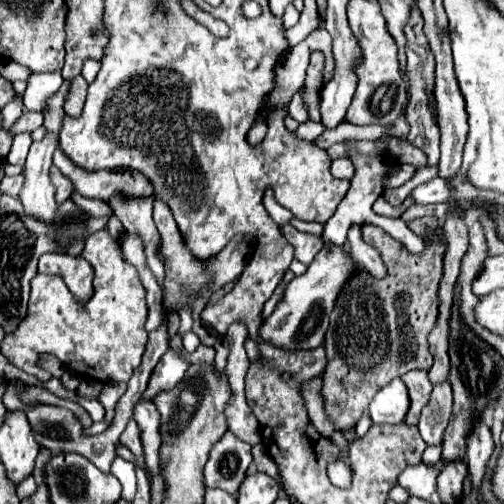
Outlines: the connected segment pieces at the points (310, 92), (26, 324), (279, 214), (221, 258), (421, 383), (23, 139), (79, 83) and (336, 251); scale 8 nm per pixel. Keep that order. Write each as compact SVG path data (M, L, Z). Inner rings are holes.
M314 51L308 66L308 76L302 86L302 98L308 108L308 116L314 122L320 122L320 90L322 90L322 68L324 68L324 54Z
M102 228L98 232L94 232L82 251L82 256L91 264L94 269L94 294L88 302L80 304L74 300L74 296L70 294L68 286L64 283L60 276L44 276L44 274L36 274L32 278L32 290L30 290L30 308L28 308L28 316L24 318L24 322L18 326L18 330L14 334L8 334L2 342L2 354L20 370L38 376L40 380L48 380L48 372L44 368L38 366L38 356L40 354L54 354L66 370L78 374L80 378L88 378L88 380L102 380L102 382L120 382L120 380L128 380L132 376L132 372L140 366L144 348L146 348L146 318L148 318L148 306L146 306L146 290L140 284L140 276L136 272L136 268L126 262L120 240L112 238L108 228Z
M266 188L266 192L264 192L264 208L268 210L270 218L272 218L278 226L288 224L290 218L292 218L292 212L286 210L284 206L280 206L280 204L274 200L274 190L270 190L270 188Z
M158 198L154 202L154 222L156 222L156 228L158 228L160 238L162 238L162 252L166 256L164 306L172 308L172 310L180 310L182 306L188 306L188 308L192 308L194 320L200 322L200 312L204 310L202 306L208 302L208 298L212 296L212 292L218 290L218 288L222 288L224 284L228 284L230 280L234 280L234 278L238 278L242 274L242 270L246 266L246 260L248 260L252 238L248 234L238 234L222 250L222 254L210 258L210 262L200 262L186 248L186 244L182 240L182 234L180 234L176 222L174 222L174 216L170 214L170 208L164 202L158 202ZM206 282L210 282L210 290L204 290ZM182 286L188 286L188 290L182 290Z
M414 370L402 376L404 384L408 386L410 392L410 410L404 418L404 424L416 426L418 418L420 418L420 410L428 404L430 392L432 392L432 384L428 380L428 372L426 370Z
M20 133L14 136L11 150L7 156L10 164L24 166L26 157L32 143L32 139L28 138L28 134Z
M76 76L74 80L70 80L70 88L64 102L64 110L68 116L80 116L84 100L86 100L86 90L88 90L88 84L82 76Z
M328 248L320 250L314 262L302 276L296 276L284 290L282 300L276 310L264 320L260 328L260 338L266 344L284 348L284 350L314 350L322 346L324 334L328 330L328 316L336 304L336 298L342 286L350 280L356 270L354 260L348 256L344 248Z

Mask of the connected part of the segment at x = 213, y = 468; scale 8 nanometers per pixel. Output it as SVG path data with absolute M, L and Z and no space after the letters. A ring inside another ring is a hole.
M226 432L210 450L210 458L204 466L204 486L236 494L252 462L250 448L250 444L240 442L234 434Z

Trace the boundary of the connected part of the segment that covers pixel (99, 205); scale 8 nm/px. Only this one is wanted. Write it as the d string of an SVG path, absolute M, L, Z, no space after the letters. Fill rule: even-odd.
M72 190L70 200L72 200L78 208L88 210L92 218L98 218L98 216L110 216L110 214L112 214L112 210L110 210L110 208L108 208L102 200L96 200L96 198L86 198L86 196L78 194L76 190Z

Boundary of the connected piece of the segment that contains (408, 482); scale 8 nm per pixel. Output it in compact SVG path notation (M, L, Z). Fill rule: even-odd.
M410 466L400 473L397 482L402 488L406 488L412 496L430 500L430 496L436 490L438 472L440 472L440 466L438 466L438 470L434 470L434 468L430 470L426 466Z

